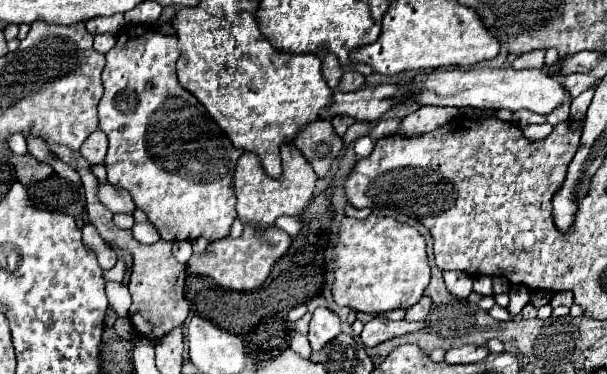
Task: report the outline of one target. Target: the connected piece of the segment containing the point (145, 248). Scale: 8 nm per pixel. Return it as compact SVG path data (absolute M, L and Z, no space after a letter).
M50 145L54 153L58 153L58 157L68 163L70 167L74 167L80 177L82 177L82 185L86 191L86 211L88 211L88 219L90 223L98 229L100 237L110 245L110 247L118 247L126 253L132 255L132 275L130 275L130 295L132 295L132 307L130 307L130 319L132 325L136 327L136 331L150 339L150 341L158 341L160 337L168 335L172 329L176 329L186 317L188 317L188 309L190 303L184 299L184 279L186 279L186 265L180 265L174 255L172 255L172 241L156 241L152 245L142 245L138 243L130 229L118 229L112 223L112 213L100 203L98 199L98 179L90 169L90 163L80 155L80 151L72 151L68 147L56 147Z

